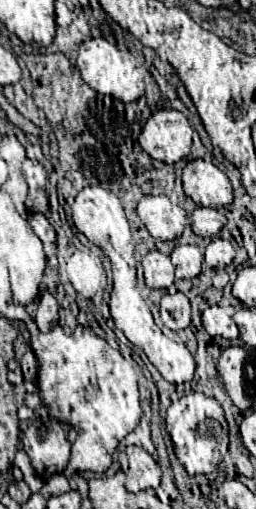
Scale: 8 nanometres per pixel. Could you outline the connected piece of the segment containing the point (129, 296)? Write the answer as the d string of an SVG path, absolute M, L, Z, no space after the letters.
M86 186L78 192L74 204L72 204L72 222L82 234L98 244L102 252L110 258L112 262L112 272L114 272L114 288L110 294L110 314L114 318L114 324L118 330L124 332L124 336L138 348L146 352L150 362L156 366L156 370L172 384L182 384L190 382L194 376L194 358L188 352L184 344L178 344L170 340L168 336L162 334L162 330L156 326L152 312L148 304L142 300L138 288L136 288L136 258L134 258L134 242L130 234L130 226L124 214L124 208L110 190L104 190L100 186Z

